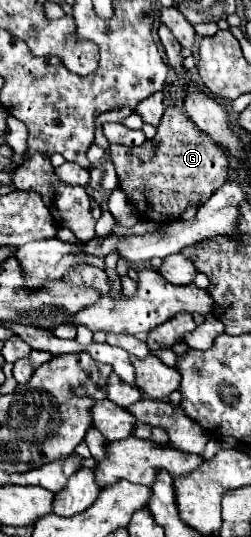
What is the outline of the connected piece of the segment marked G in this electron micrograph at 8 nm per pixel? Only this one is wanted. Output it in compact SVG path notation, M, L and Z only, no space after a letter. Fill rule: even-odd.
M174 107L164 113L156 135L153 139L147 139L144 145L110 145L109 148L120 185L142 219L154 219L162 223L174 221L188 209L188 205L194 201L206 203L206 199L226 183L228 159L224 151Z

